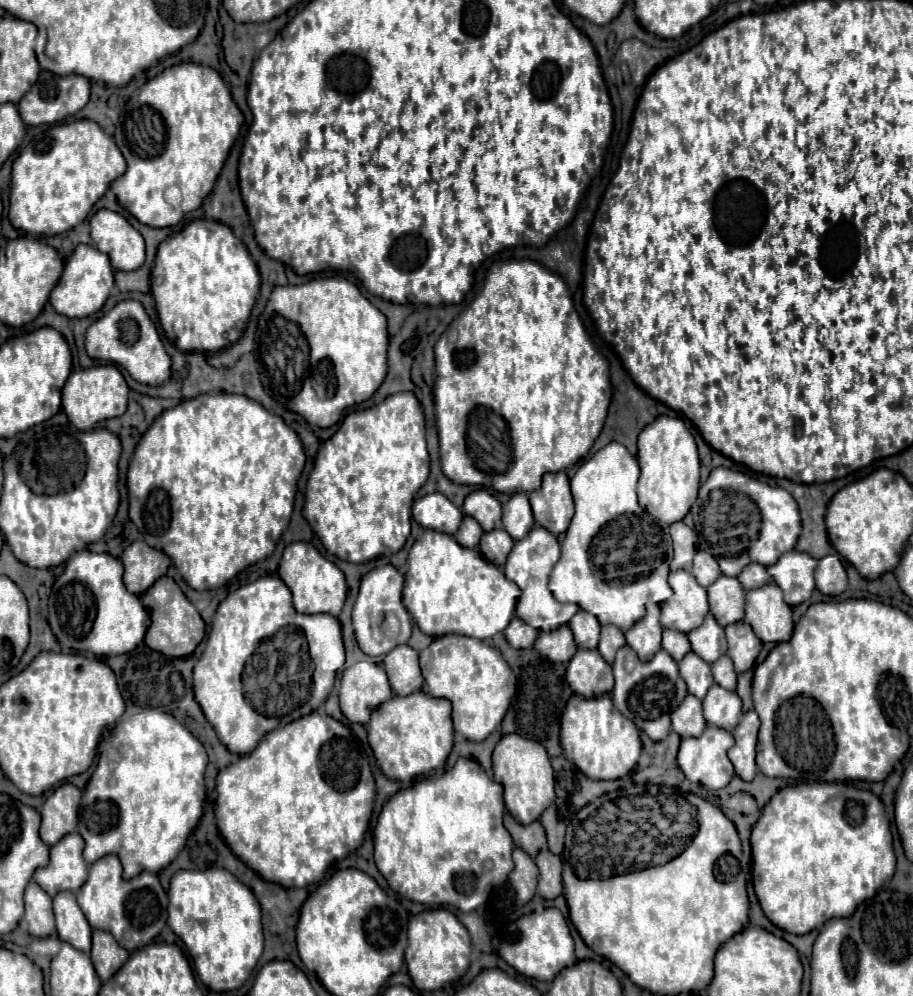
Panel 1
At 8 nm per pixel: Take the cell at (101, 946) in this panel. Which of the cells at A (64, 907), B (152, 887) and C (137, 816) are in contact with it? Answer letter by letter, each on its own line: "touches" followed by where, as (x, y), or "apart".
A: touches (90, 941)
B: touches (114, 938)
C: apart

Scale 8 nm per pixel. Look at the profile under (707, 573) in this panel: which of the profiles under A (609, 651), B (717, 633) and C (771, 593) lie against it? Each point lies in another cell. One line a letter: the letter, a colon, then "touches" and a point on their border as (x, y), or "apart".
A: apart
B: apart
C: apart

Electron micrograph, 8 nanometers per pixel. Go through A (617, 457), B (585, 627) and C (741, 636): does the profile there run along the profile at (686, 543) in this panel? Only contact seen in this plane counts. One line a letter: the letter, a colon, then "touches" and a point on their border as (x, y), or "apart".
A: touches (672, 548)
B: apart
C: apart

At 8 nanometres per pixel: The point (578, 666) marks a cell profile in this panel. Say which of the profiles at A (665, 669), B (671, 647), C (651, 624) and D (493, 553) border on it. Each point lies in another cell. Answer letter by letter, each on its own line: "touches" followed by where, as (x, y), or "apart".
A: touches (612, 678)
B: apart
C: apart
D: apart

